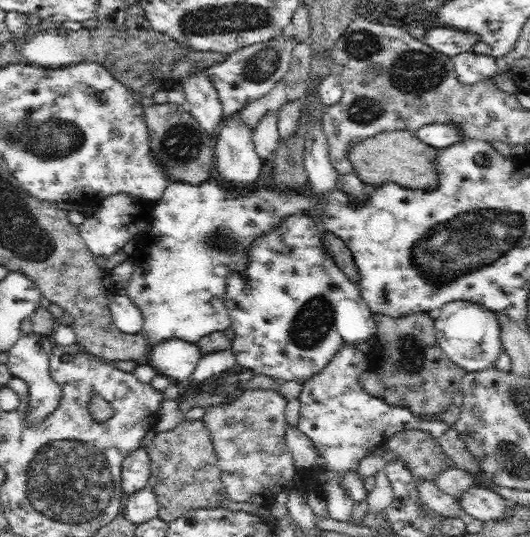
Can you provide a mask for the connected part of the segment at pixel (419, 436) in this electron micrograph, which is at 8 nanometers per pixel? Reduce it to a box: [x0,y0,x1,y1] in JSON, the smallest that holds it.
[386,430,454,481]

